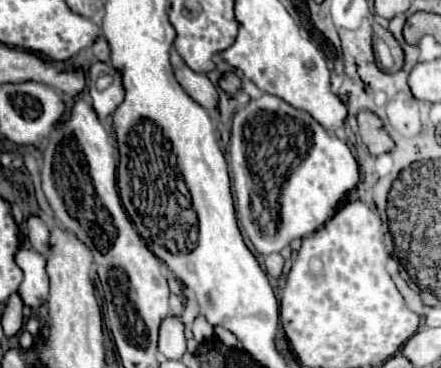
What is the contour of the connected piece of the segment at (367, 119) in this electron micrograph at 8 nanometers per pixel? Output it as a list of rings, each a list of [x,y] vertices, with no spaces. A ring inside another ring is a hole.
[[[365,110],[365,112],[359,112],[357,122],[359,122],[361,140],[363,140],[363,144],[369,148],[371,154],[377,156],[377,154],[389,152],[389,150],[393,148],[393,140],[391,140],[391,136],[385,132],[383,122],[379,120],[379,116],[375,116],[373,112]]]

